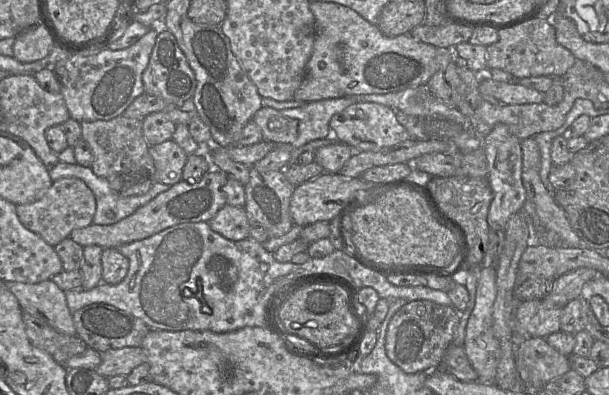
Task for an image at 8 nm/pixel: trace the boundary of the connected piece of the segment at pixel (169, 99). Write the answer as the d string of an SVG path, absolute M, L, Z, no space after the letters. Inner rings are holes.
M168 29L157 35L149 63L143 72L142 80L146 93L164 99L169 106L179 107L185 101L192 99L196 89L195 74L189 66L185 54L180 49L176 38Z

